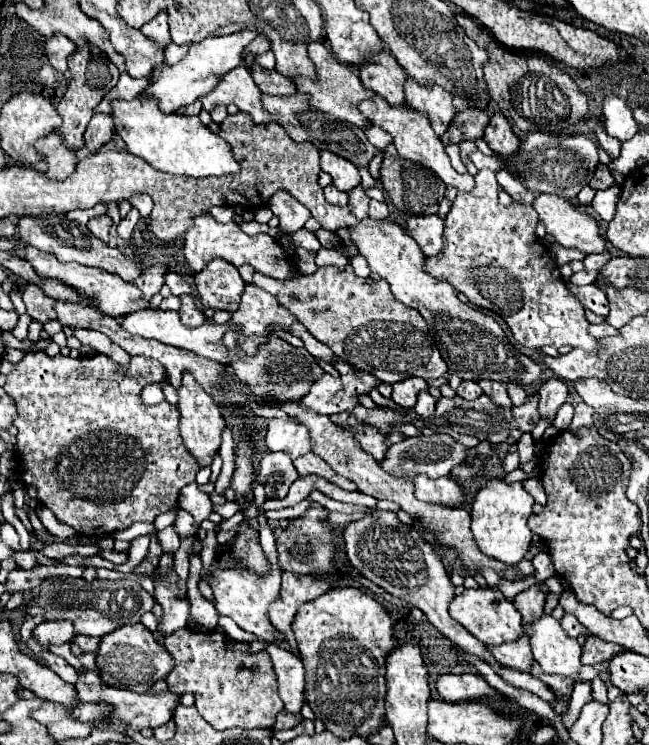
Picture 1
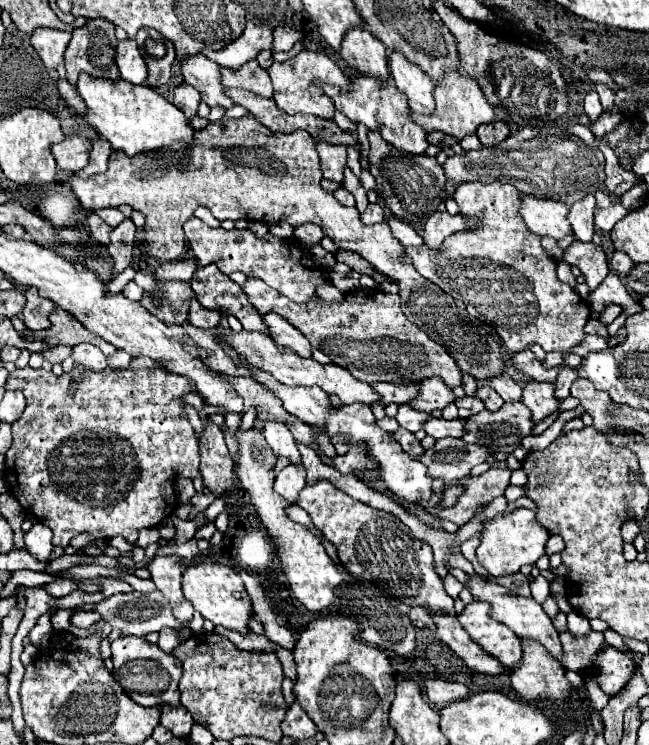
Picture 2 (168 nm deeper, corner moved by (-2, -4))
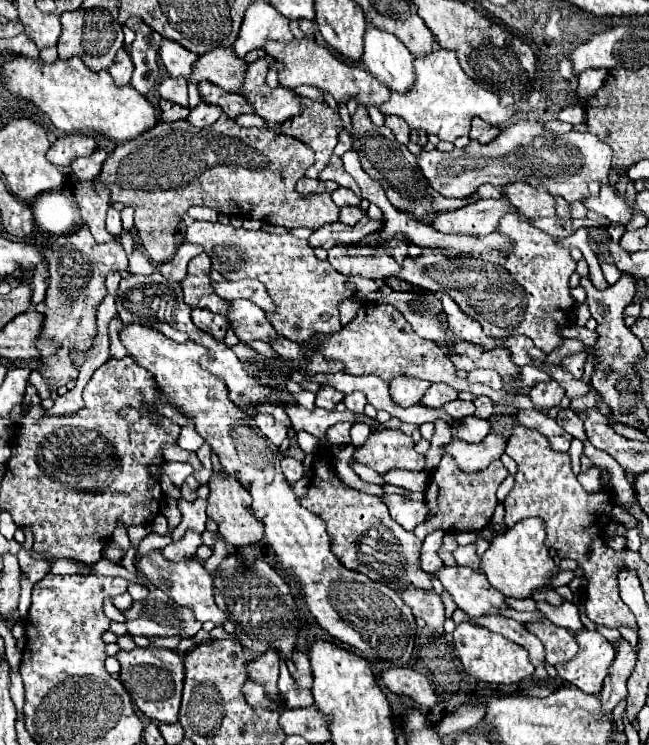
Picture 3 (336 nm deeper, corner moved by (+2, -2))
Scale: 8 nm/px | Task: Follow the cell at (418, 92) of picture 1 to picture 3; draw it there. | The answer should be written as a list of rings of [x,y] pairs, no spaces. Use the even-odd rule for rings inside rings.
[[[366,24],[362,62],[380,82],[388,84],[392,90],[400,94],[410,90],[414,80],[414,70],[412,70],[414,56],[390,32]]]

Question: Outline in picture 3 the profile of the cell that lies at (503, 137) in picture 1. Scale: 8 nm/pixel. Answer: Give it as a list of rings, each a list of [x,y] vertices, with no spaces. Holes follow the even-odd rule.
[[[474,118],[468,136],[470,136],[472,140],[478,140],[478,142],[482,142],[482,144],[488,144],[488,142],[492,142],[492,140],[498,136],[498,132],[500,132],[498,126],[492,126],[492,124],[486,124],[486,122],[480,120],[480,118]]]

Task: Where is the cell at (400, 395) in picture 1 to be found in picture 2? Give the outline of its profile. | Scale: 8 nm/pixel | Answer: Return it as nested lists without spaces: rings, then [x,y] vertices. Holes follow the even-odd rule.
[[[426,378],[418,384],[420,388],[420,394],[410,400],[410,406],[414,410],[420,410],[420,412],[434,412],[434,410],[442,410],[446,408],[450,402],[454,402],[454,394],[452,390],[440,380],[440,378]]]

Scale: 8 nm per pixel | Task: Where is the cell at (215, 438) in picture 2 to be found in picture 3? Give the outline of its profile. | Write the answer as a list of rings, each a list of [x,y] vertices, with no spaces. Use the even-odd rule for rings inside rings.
[[[218,474],[212,476],[210,486],[210,498],[208,498],[208,518],[212,518],[218,524],[218,534],[224,538],[224,542],[230,548],[244,548],[244,546],[256,546],[262,544],[264,538],[264,530],[260,526],[260,520],[254,518],[252,514],[252,498],[248,494],[248,490],[244,490],[244,486],[240,486],[240,482],[236,482],[236,478],[222,478]]]

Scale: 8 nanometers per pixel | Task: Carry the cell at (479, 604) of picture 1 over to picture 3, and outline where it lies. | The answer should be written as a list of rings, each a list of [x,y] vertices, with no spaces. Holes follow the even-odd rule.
[[[464,622],[454,630],[454,648],[458,650],[458,656],[464,664],[464,670],[488,684],[518,684],[522,680],[530,680],[534,674],[534,666],[528,658],[528,652],[506,640],[504,636],[492,634],[490,630],[484,630],[482,626],[472,626],[472,622]]]

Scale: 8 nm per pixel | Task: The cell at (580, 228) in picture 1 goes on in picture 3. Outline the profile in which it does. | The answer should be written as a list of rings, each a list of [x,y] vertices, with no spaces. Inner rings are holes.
[[[512,182],[504,186],[506,198],[518,208],[518,212],[526,218],[542,218],[542,216],[554,216],[554,198],[548,194],[548,190],[530,186],[528,182]]]

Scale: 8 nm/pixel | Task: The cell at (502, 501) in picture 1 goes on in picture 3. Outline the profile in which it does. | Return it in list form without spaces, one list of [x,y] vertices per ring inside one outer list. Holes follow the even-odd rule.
[[[526,518],[524,522],[518,522],[514,528],[508,528],[506,534],[494,536],[490,548],[482,556],[480,570],[486,574],[488,582],[504,596],[522,598],[522,600],[530,598],[532,592],[546,588],[552,576],[560,572],[554,560],[550,558],[548,548],[544,546],[544,538],[546,534],[540,518]]]

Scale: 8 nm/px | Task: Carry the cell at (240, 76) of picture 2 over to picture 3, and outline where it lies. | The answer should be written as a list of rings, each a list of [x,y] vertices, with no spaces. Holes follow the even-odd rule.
[[[214,48],[198,56],[198,60],[192,64],[188,86],[194,88],[200,80],[208,80],[220,86],[222,90],[232,92],[240,88],[244,70],[246,70],[246,62],[242,58],[236,58],[232,48]]]

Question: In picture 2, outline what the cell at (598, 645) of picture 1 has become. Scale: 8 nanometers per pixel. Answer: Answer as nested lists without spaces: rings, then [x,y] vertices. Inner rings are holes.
[[[594,630],[586,638],[574,638],[570,632],[562,632],[560,640],[564,644],[564,666],[576,672],[592,664],[594,654],[602,652],[602,648],[606,646],[604,634]]]

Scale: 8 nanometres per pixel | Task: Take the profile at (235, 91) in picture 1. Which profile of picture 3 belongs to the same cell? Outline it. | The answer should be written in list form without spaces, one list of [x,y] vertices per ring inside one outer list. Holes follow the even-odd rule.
[[[162,38],[158,56],[160,56],[162,64],[166,66],[166,70],[176,78],[178,76],[188,78],[188,74],[192,72],[192,62],[198,58],[194,52],[186,50],[182,44],[176,44],[168,38]]]

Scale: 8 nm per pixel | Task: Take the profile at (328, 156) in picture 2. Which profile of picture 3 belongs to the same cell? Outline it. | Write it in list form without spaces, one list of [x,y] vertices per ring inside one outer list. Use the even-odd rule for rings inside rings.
[[[302,98],[302,112],[286,120],[280,128],[280,134],[288,134],[310,146],[316,154],[312,166],[314,172],[322,172],[332,156],[332,150],[338,142],[338,132],[342,130],[342,120],[336,110],[326,102]]]

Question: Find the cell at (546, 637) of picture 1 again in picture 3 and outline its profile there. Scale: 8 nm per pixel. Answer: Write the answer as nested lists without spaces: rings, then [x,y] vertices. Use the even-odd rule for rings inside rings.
[[[442,566],[432,576],[442,582],[456,606],[470,618],[500,614],[500,608],[506,608],[504,596],[498,590],[492,590],[482,572],[472,572],[470,568],[462,566]]]

